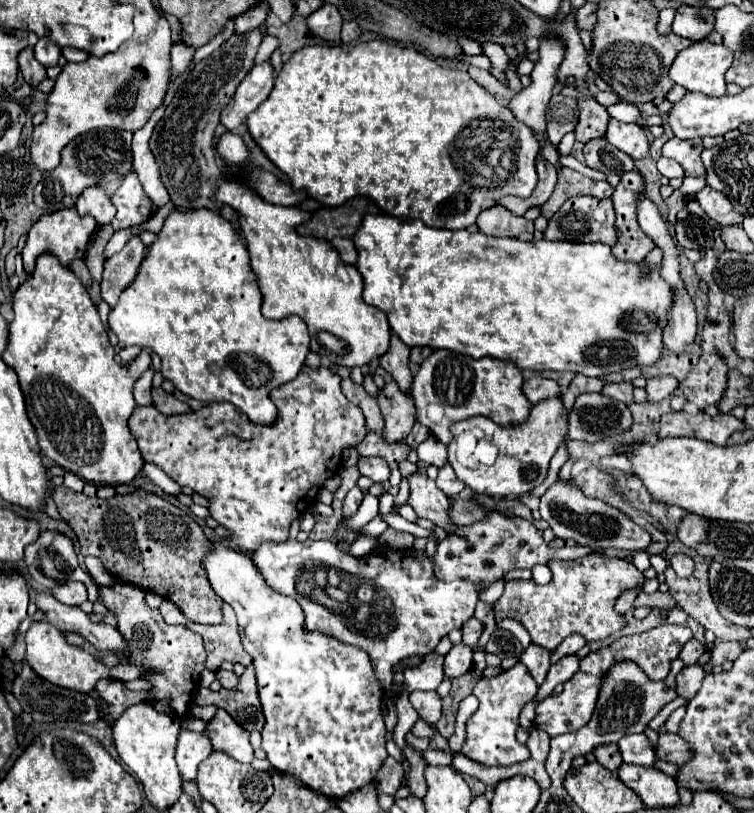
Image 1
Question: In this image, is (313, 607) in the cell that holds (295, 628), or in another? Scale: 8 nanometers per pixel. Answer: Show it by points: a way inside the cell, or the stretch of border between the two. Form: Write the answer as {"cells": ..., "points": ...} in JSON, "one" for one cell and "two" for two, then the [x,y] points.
{"cells":"two","points":[[266,579],[276,592],[291,596],[300,604],[305,614],[305,623],[308,630],[321,632],[326,636],[336,638],[342,644],[352,646]]}

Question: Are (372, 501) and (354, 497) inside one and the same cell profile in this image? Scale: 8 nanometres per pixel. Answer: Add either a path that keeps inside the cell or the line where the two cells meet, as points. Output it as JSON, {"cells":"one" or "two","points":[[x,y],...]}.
{"cells":"two","points":[[344,518],[349,518],[352,514],[355,514],[358,511],[358,508],[360,507],[360,504],[362,503],[365,494]]}

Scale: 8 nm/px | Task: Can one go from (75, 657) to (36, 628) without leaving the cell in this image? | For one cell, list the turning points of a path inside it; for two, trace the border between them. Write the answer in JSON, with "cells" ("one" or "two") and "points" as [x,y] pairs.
{"cells":"one","points":[[77,655],[40,643]]}

